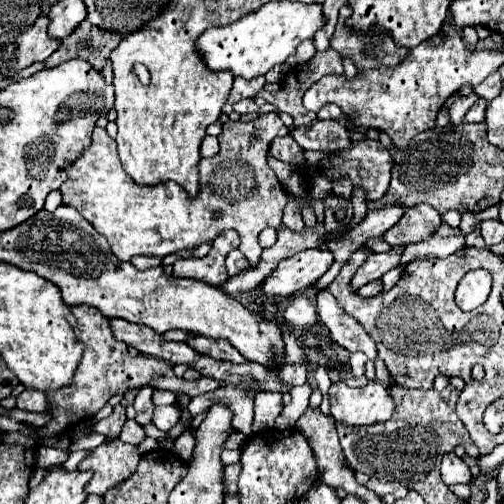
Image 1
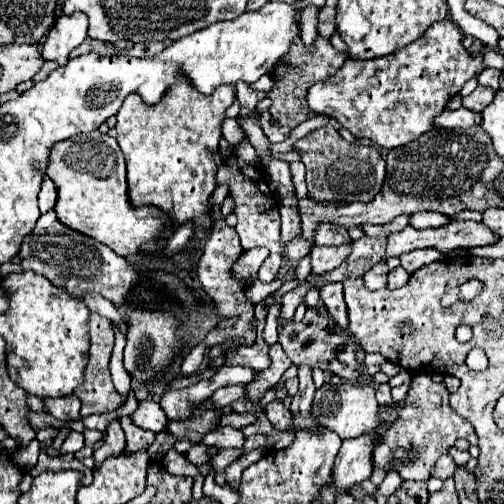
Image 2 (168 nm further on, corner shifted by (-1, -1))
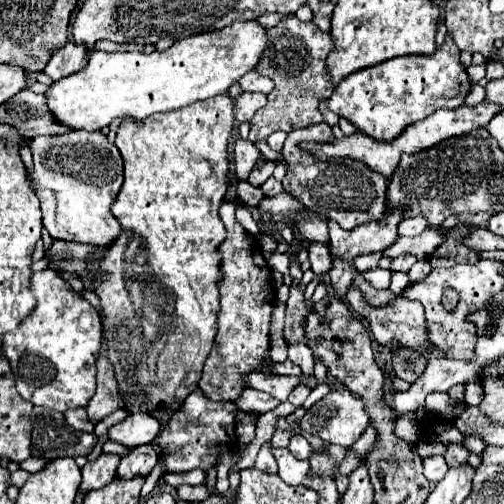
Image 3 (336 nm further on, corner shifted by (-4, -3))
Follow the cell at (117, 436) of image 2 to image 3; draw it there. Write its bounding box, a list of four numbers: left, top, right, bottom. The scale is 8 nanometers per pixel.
[81,454,121,492]

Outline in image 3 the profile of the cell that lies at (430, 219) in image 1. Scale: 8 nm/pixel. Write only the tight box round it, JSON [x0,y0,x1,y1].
[283,124,387,230]

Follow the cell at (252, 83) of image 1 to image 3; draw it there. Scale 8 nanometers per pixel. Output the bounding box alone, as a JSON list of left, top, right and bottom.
[235,92,267,122]

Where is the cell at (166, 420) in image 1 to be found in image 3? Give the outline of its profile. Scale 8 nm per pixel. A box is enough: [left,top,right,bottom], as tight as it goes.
[109,412,161,448]

